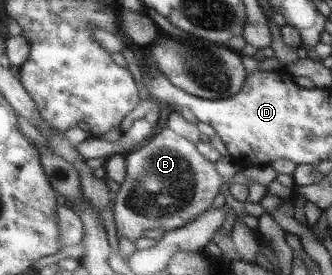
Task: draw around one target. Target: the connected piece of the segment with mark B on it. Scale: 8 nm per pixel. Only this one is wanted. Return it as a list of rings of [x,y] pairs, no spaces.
[[[165,127],[140,149],[127,152],[127,180],[120,186],[113,203],[117,233],[134,243],[144,237],[146,230],[161,229],[165,234],[174,228],[184,227],[210,208],[220,186],[222,178],[214,170],[214,163],[203,157],[191,141]]]

